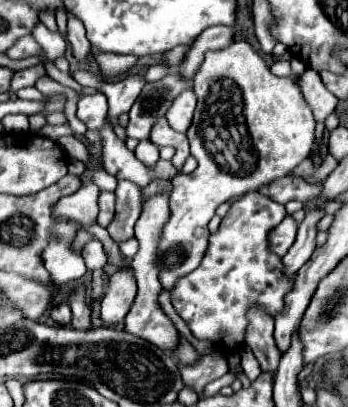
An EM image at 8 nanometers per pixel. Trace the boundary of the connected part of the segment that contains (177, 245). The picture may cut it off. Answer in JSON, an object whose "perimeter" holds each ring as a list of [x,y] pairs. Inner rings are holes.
{"perimeter":[[[244,40],[232,42],[232,46],[226,46],[222,50],[206,52],[198,72],[194,74],[194,94],[198,98],[198,106],[194,112],[192,126],[188,128],[188,140],[190,140],[190,154],[196,158],[198,168],[192,174],[176,176],[172,178],[174,190],[170,194],[170,218],[164,224],[160,242],[158,242],[158,254],[156,254],[156,266],[158,266],[158,278],[164,290],[172,290],[174,282],[182,278],[184,274],[196,270],[202,262],[206,244],[208,244],[208,222],[216,214],[216,208],[226,202],[242,196],[244,192],[252,192],[276,178],[282,178],[288,174],[288,170],[294,170],[294,166],[300,164],[300,160],[308,158],[314,142],[314,118],[308,102],[304,100],[304,94],[298,86],[300,76],[304,74],[306,64],[300,62],[300,58],[292,60],[292,76],[280,78],[274,76],[266,64],[266,60],[252,48],[252,44]],[[242,122],[246,126],[246,132],[250,136],[252,148],[256,152],[242,152]]]}

